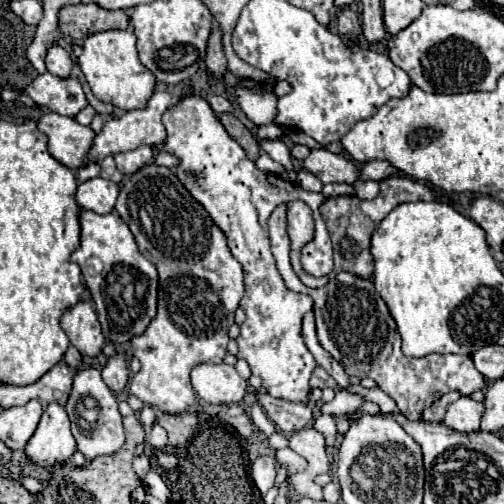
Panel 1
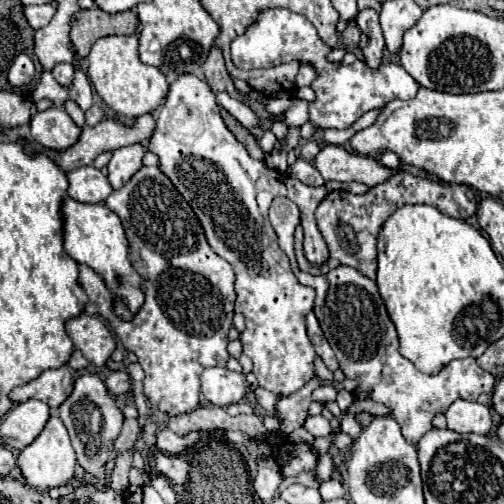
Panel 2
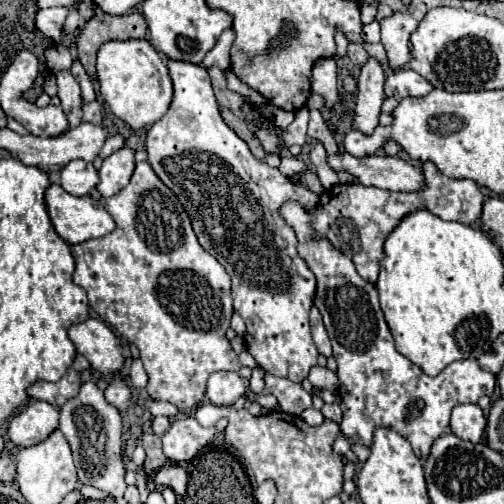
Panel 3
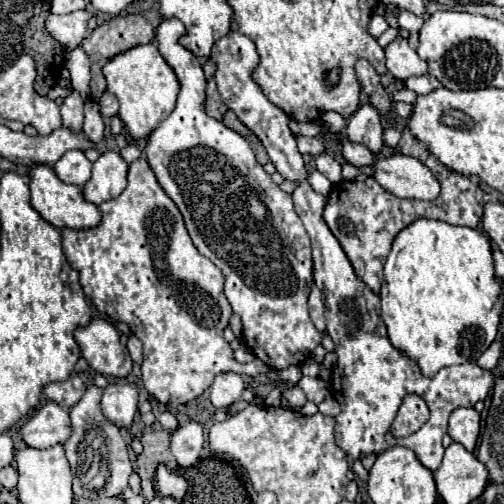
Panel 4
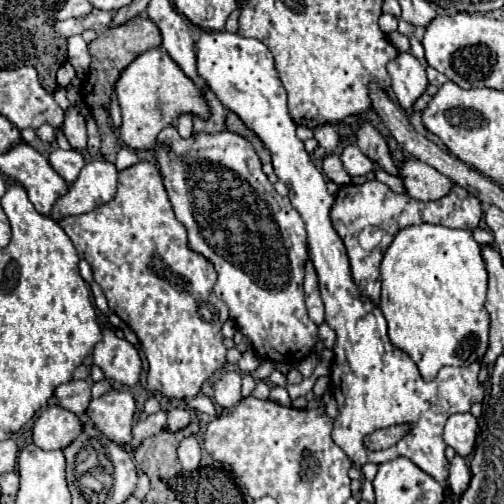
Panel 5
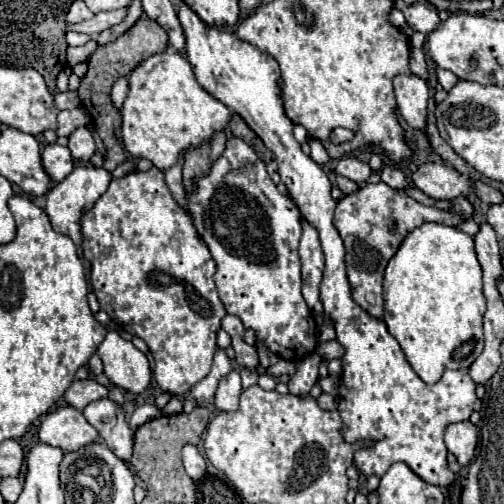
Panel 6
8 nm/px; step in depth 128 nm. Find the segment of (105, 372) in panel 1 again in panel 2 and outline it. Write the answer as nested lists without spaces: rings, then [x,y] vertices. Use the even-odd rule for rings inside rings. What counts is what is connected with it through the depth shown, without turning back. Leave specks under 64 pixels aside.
[[[112,370],[108,376],[106,376],[106,388],[112,392],[112,394],[128,394],[130,390],[130,376],[128,372],[124,370]]]

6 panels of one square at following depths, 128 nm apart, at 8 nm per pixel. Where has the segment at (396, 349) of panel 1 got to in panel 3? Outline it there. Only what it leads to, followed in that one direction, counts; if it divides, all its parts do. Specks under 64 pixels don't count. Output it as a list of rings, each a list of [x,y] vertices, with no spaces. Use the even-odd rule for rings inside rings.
[[[288,202],[282,204],[280,216],[284,216],[284,222],[296,232],[298,256],[308,264],[318,282],[314,306],[324,318],[326,332],[334,348],[334,358],[338,362],[338,396],[342,398],[340,406],[344,412],[340,430],[350,442],[370,446],[372,430],[376,426],[388,426],[412,444],[416,456],[426,458],[430,444],[444,434],[450,420],[450,410],[456,404],[478,402],[480,396],[492,396],[496,376],[482,370],[476,360],[458,360],[444,368],[444,372],[438,376],[426,376],[416,364],[396,350],[378,302],[376,286],[366,282],[356,272],[352,260],[334,250],[326,240],[308,240],[312,212],[306,212],[298,202]],[[416,400],[424,404],[418,414]]]

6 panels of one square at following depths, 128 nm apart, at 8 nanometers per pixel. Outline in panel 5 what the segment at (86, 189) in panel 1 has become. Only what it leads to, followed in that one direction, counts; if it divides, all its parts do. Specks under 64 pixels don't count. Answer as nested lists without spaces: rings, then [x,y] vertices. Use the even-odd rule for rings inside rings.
[[[54,148],[48,160],[50,160],[52,168],[54,168],[68,184],[76,182],[76,176],[80,174],[80,170],[82,170],[84,164],[86,164],[82,152],[78,152],[78,150],[60,150],[60,148]]]

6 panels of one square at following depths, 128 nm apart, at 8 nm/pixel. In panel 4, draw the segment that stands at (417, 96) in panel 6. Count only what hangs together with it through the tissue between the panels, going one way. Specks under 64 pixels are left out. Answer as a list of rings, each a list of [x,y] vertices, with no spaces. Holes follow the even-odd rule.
[[[394,38],[386,48],[386,68],[396,80],[406,80],[408,76],[426,74],[426,62],[418,58],[416,50],[410,46],[408,38]]]

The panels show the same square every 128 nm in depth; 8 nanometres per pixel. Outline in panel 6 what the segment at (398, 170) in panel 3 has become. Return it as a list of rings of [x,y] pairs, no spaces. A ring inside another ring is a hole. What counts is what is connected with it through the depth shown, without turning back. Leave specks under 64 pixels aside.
[[[426,162],[412,172],[412,184],[434,200],[470,196],[470,178],[442,162]]]

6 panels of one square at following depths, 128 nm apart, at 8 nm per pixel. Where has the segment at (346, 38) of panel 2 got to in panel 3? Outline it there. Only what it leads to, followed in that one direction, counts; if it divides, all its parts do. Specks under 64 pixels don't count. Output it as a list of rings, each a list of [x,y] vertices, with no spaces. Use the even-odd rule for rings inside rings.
[[[348,42],[348,56],[356,66],[362,66],[368,60],[368,54],[360,42]]]

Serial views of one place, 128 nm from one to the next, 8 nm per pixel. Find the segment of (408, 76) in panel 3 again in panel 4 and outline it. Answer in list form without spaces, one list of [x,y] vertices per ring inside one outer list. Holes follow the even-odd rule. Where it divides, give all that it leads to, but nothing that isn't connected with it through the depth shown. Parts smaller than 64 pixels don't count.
[[[430,74],[412,76],[412,78],[406,78],[406,80],[402,82],[402,88],[414,90],[418,96],[424,96],[424,94],[428,94],[428,92],[434,92],[434,90],[440,88],[440,86],[442,86],[442,84],[440,84],[434,76],[430,76]]]

